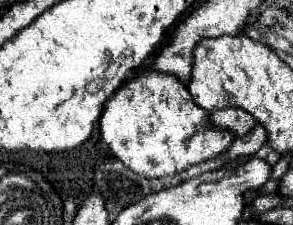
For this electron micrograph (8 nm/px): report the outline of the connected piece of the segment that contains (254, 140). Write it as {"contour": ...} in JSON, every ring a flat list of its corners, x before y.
{"contour":[[257,123,251,133,247,133,245,137,233,139,231,147,229,147,225,153,221,153,219,157,209,159,209,161,205,161,205,163,197,163,195,167,189,167,187,171,183,171,183,173,179,173,177,177,173,177,173,185,185,181,185,177,189,179,189,177,197,177,197,175,201,175,201,173,205,173,205,171,215,171,215,169,223,167,225,163,235,161,235,159,239,159,239,157,251,157,251,155,255,155,255,151,259,151,259,147,261,147,265,141,267,141,265,129]]}

